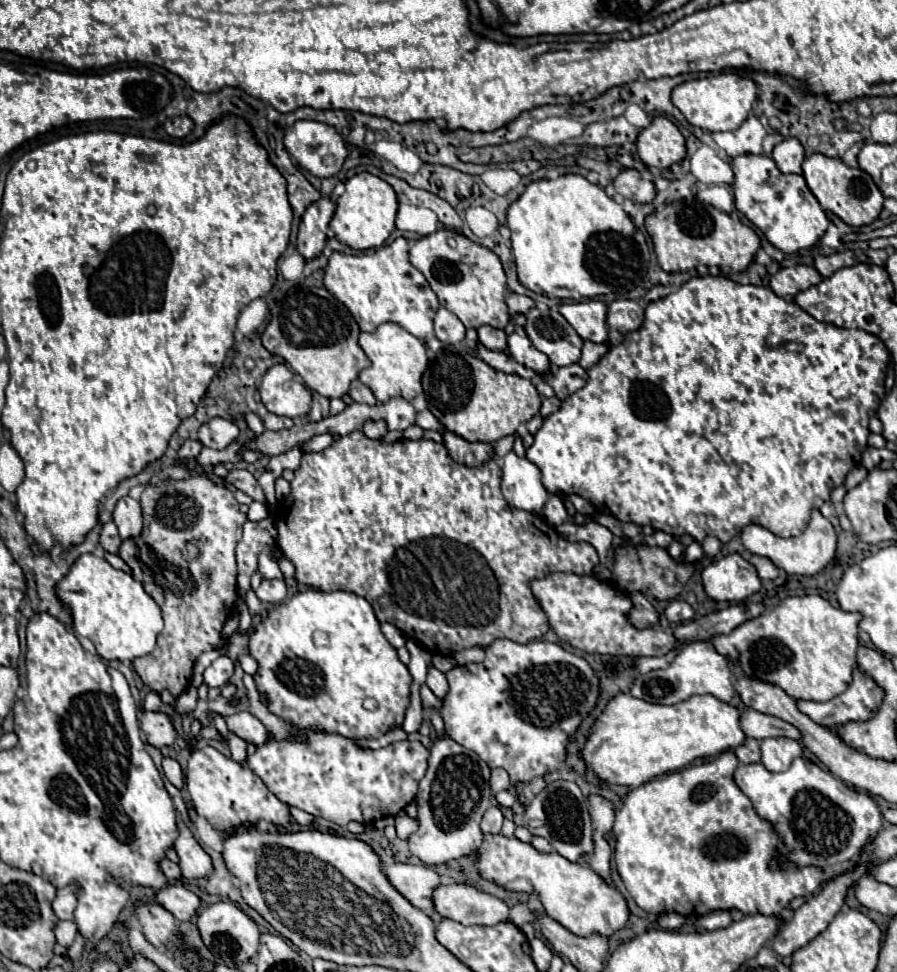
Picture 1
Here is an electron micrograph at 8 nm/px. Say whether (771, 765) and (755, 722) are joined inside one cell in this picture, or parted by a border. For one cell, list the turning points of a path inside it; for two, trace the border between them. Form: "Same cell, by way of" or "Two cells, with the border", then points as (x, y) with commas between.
Two cells, with the border (759, 740), (767, 739), (770, 737), (782, 736), (789, 737), (790, 739), (795, 739), (796, 741), (801, 741)

